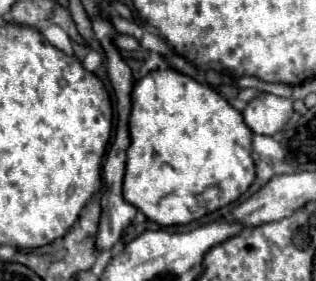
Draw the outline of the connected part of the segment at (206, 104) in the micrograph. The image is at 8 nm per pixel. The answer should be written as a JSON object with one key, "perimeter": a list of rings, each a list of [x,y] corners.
{"perimeter":[[[171,68],[155,70],[155,72],[149,72],[147,76],[143,76],[141,80],[135,82],[133,92],[131,92],[129,136],[131,136],[131,144],[127,148],[127,168],[125,168],[125,178],[123,178],[123,198],[129,204],[133,204],[137,210],[141,210],[149,220],[157,222],[159,226],[181,226],[181,224],[189,224],[193,220],[199,220],[205,214],[215,212],[217,208],[223,208],[223,206],[235,202],[241,194],[247,192],[247,188],[255,180],[255,164],[253,164],[253,158],[251,158],[253,132],[243,122],[241,112],[237,112],[223,96],[219,96],[215,90],[211,90],[209,84],[201,84],[199,80],[193,80],[191,76],[179,74],[177,70],[171,70]]]}

